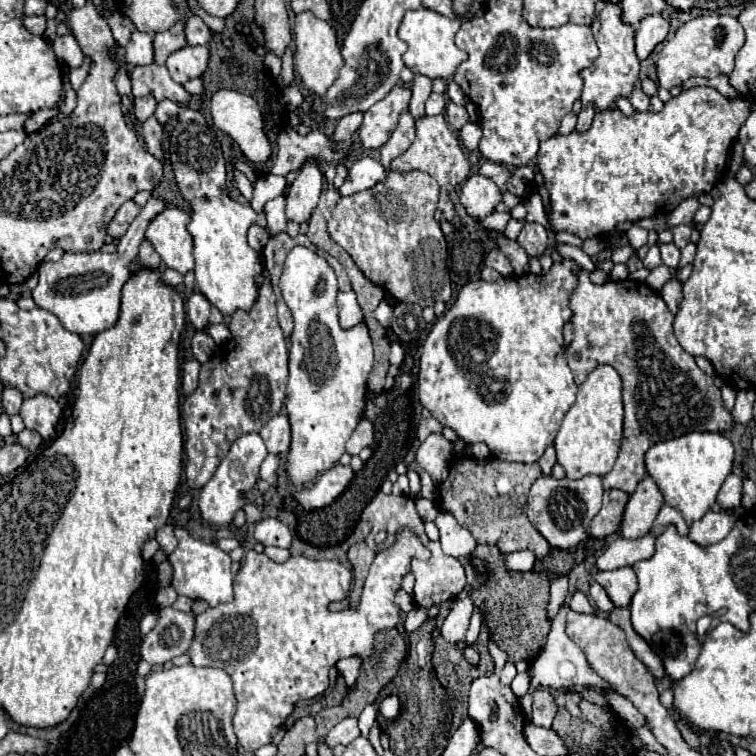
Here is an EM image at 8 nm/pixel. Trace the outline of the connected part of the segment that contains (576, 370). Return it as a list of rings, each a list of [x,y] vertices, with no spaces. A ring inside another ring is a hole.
[[[581,270],[579,284],[571,296],[573,308],[573,342],[566,348],[566,358],[573,378],[577,384],[583,384],[587,374],[599,364],[611,364],[619,376],[623,378],[623,404],[625,404],[625,432],[621,442],[619,458],[613,470],[603,476],[603,488],[619,488],[627,494],[633,494],[637,484],[647,474],[645,470],[645,452],[649,446],[661,440],[671,440],[683,436],[685,432],[727,432],[733,428],[731,414],[725,410],[721,402],[721,392],[713,384],[713,378],[707,376],[695,364],[695,358],[685,352],[671,328],[673,314],[663,302],[661,294],[651,290],[645,282],[621,280],[621,282],[605,282],[601,286],[591,284],[589,272]]]

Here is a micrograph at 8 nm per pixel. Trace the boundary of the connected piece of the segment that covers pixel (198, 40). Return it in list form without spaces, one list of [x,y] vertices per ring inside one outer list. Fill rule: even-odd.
[[[189,16],[185,22],[185,38],[189,44],[209,44],[211,30],[199,16]]]

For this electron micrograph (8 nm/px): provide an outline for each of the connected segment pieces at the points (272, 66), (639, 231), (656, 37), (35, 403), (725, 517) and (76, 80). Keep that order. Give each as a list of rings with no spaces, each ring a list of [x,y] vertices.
[[[271,52],[266,53],[266,59],[264,59],[264,64],[268,68],[269,72],[273,77],[277,77],[281,72],[282,61],[280,57],[277,57]]]
[[[633,224],[633,226],[627,230],[627,238],[629,238],[629,244],[637,250],[637,248],[641,248],[643,244],[647,244],[647,230],[641,228],[639,224]]]
[[[661,14],[645,16],[639,22],[639,28],[637,28],[637,34],[635,34],[637,58],[645,60],[651,54],[651,50],[667,38],[667,32],[669,32],[669,20],[665,20]]]
[[[33,396],[23,400],[21,418],[29,430],[41,434],[43,440],[55,438],[55,426],[61,418],[61,406],[51,396]]]
[[[709,510],[701,520],[691,524],[689,538],[697,540],[697,544],[715,544],[717,540],[723,540],[733,524],[737,522],[737,514],[733,510]]]
[[[85,60],[81,68],[75,68],[75,70],[71,70],[71,74],[69,74],[71,88],[79,90],[79,88],[81,88],[81,84],[85,82],[85,78],[87,78],[87,72],[89,72],[89,60]]]

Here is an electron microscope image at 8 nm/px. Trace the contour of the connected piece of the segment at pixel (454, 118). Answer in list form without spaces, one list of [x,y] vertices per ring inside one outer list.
[[[447,102],[445,116],[447,116],[447,122],[449,122],[455,130],[461,130],[461,126],[469,122],[469,116],[467,116],[465,106],[459,106],[459,104],[455,104],[455,102]]]

